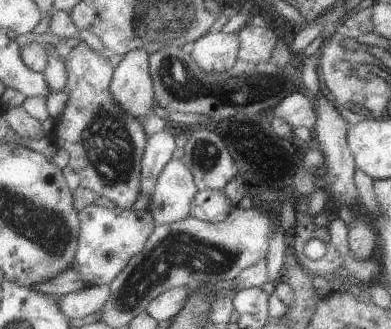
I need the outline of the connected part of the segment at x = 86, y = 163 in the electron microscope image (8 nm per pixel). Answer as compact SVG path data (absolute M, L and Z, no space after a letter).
M83 41L68 51L65 59L70 72L65 88L70 92L70 104L52 134L60 146L53 161L63 169L68 164L73 166L82 177L81 186L98 192L104 202L130 210L142 196L144 158L149 143L144 122L126 112L114 98L113 83L118 68L112 64L110 55L100 54Z

